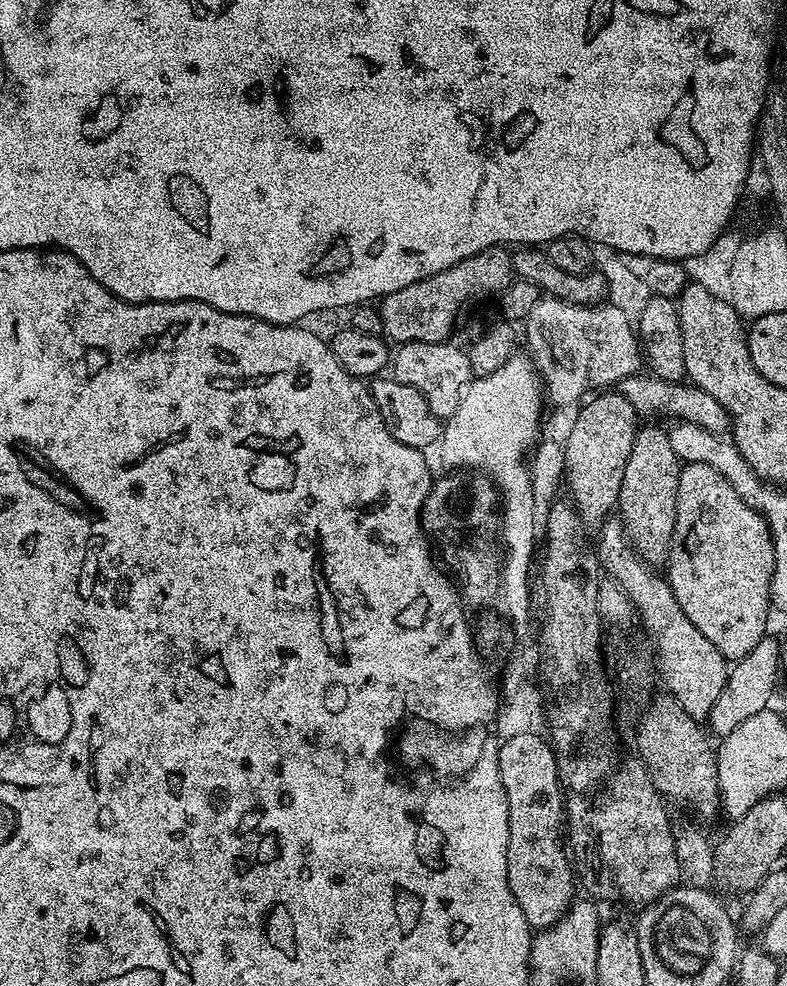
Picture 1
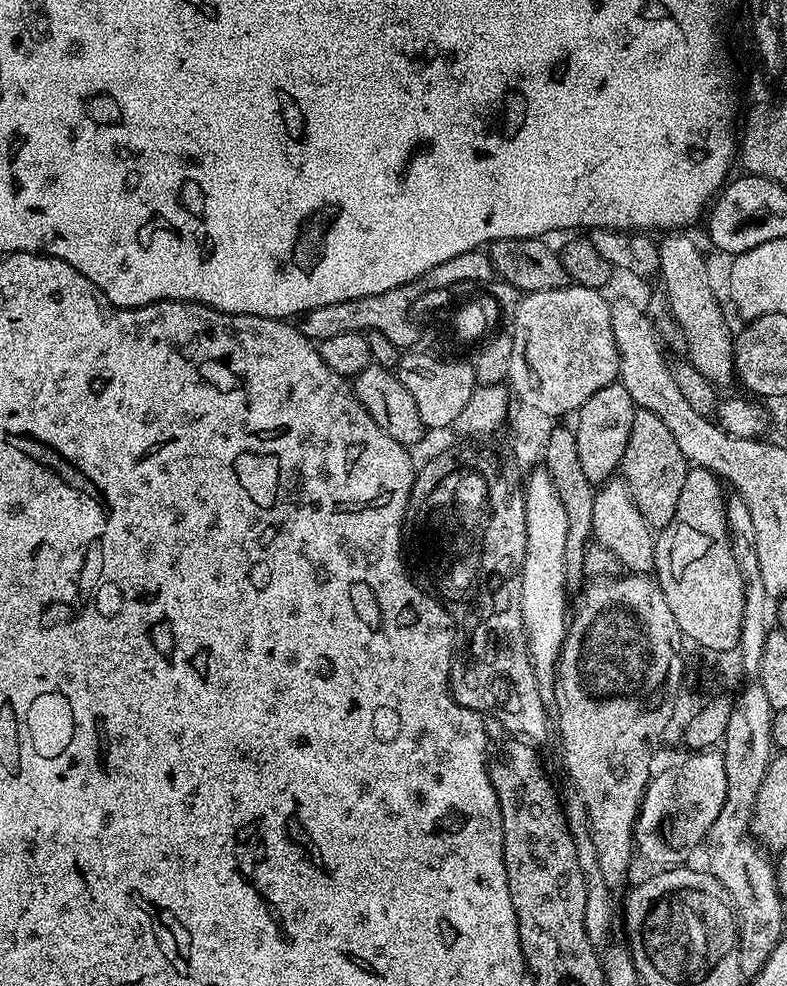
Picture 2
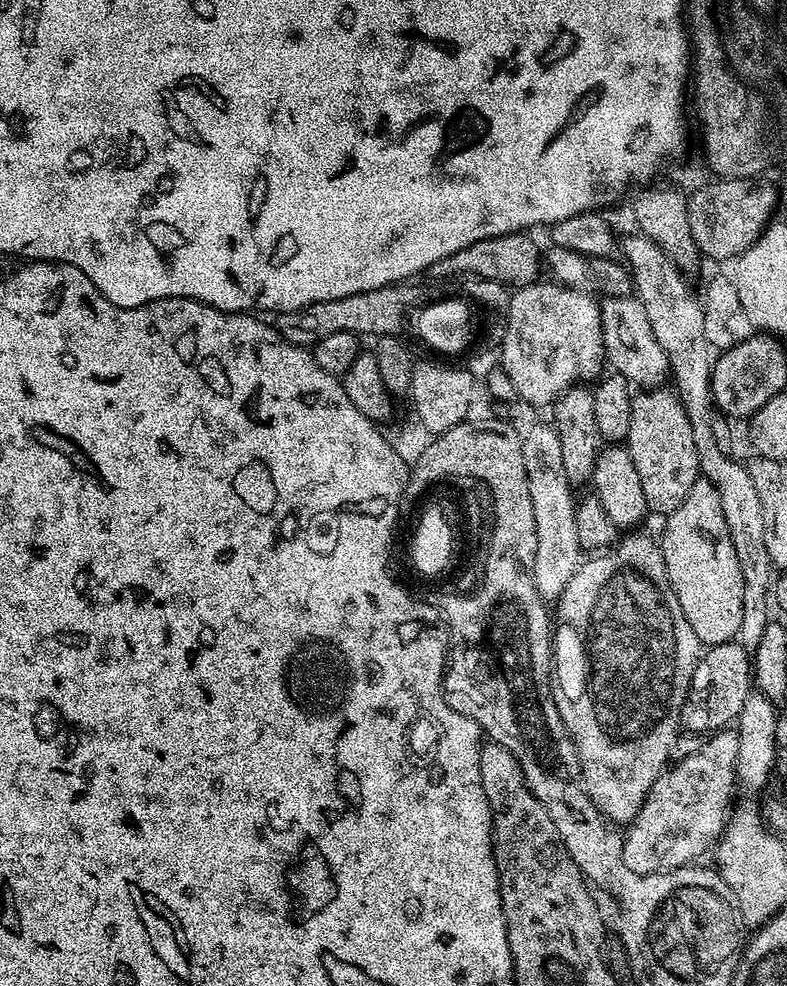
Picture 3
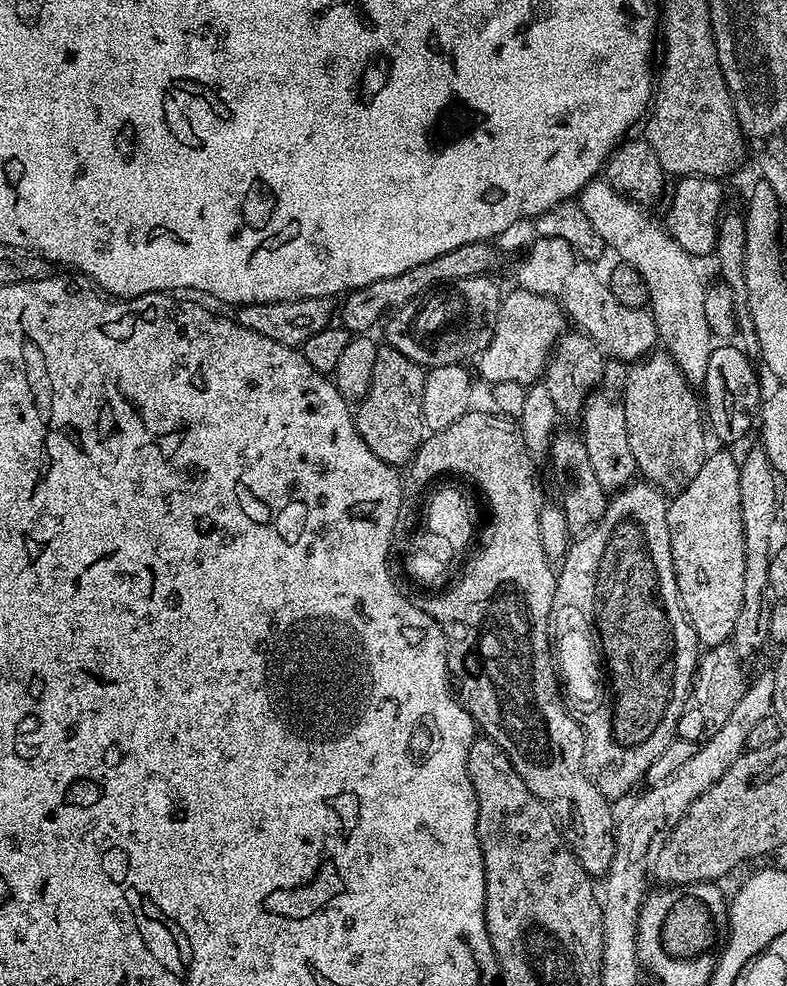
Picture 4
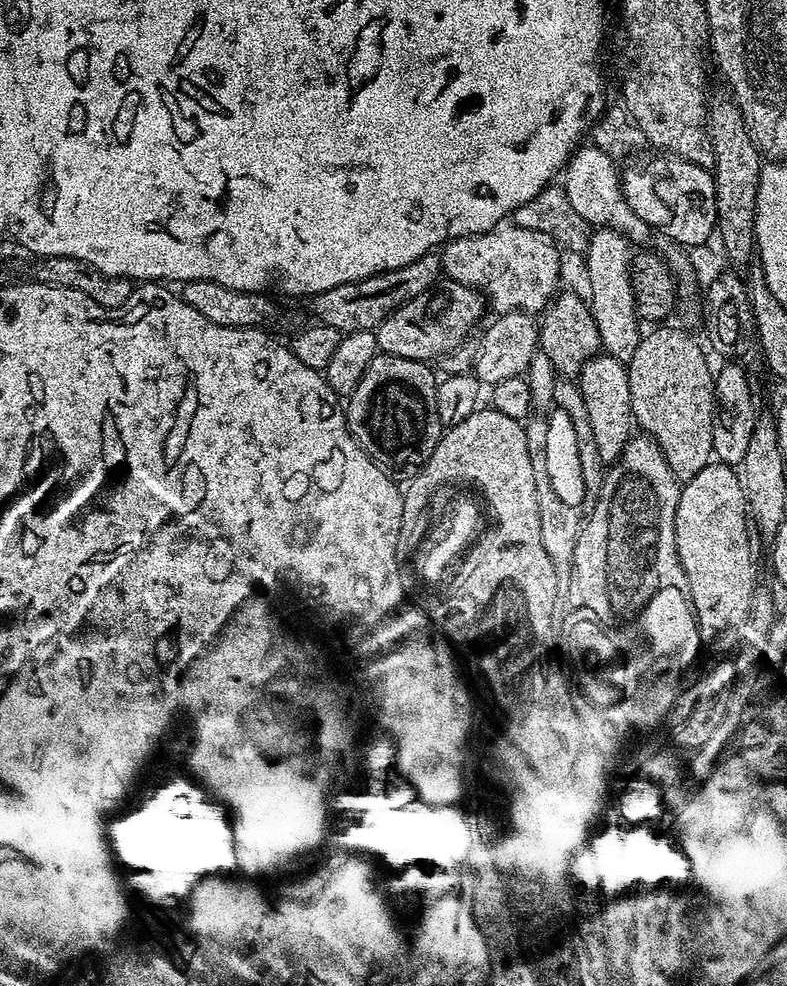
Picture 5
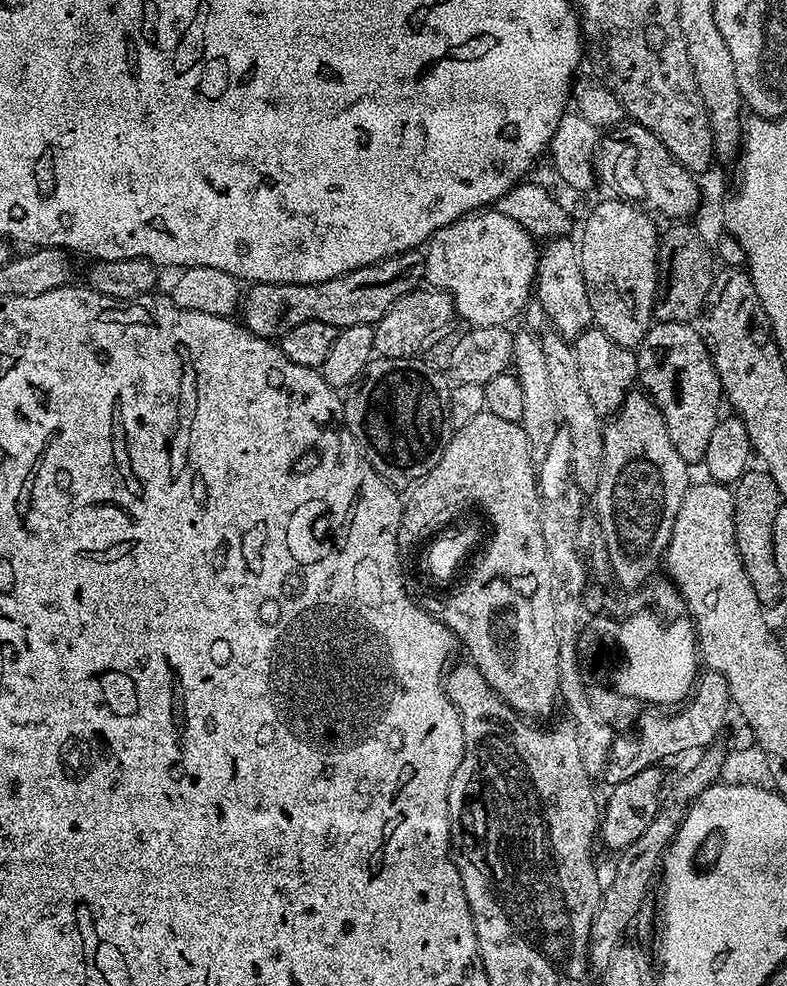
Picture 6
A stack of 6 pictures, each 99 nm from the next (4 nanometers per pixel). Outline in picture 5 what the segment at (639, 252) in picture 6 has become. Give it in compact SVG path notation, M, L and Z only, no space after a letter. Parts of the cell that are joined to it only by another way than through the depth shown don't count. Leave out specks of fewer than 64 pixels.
M596 228L592 236L588 239L588 288L592 291L590 295L590 307L592 317L598 326L600 335L600 347L605 353L619 360L628 361L634 358L634 350L638 350L638 342L642 335L642 321L636 315L636 295L632 285L632 257L634 255L633 245L627 236L621 232L614 231L613 228Z

